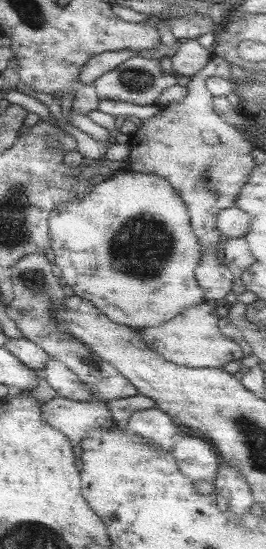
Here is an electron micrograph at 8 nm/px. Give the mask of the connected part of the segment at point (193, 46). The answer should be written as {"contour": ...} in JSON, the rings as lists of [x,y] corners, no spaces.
{"contour":[[[197,39],[181,41],[178,50],[171,56],[172,73],[186,77],[195,76],[199,70],[208,64],[211,57],[211,49],[202,47]]]}

